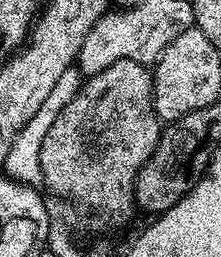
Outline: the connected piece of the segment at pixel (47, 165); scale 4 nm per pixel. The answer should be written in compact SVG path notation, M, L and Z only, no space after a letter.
M116 60L98 74L89 76L83 81L77 94L67 103L66 108L58 114L58 118L55 119L54 124L47 131L40 152L43 187L46 186L54 195L61 196L61 201L67 202L66 200L69 200L70 203L77 204L78 207L85 208L86 211L93 212L94 215L101 216L104 220L113 220L116 224L124 224L132 215L137 215L136 175L140 173L141 166L147 162L150 154L156 149L156 143L160 141L161 131L162 122L156 116L154 102L152 101L152 73L149 65L139 64L133 60Z

